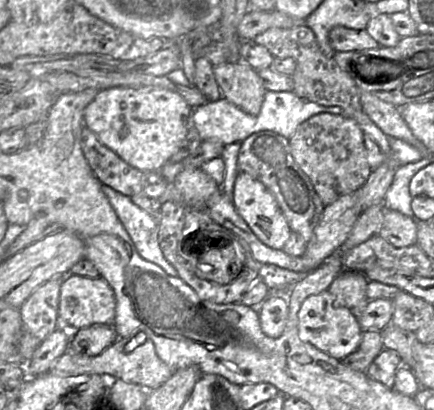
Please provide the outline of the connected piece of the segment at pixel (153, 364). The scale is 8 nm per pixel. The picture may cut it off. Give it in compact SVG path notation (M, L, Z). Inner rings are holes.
M134 337L118 338L111 346L96 356L78 355L67 351L51 363L48 373L62 377L81 374L110 375L127 383L140 385L147 391L156 389L170 379L174 371L159 358L151 339L147 338L143 345L137 346L132 341Z

